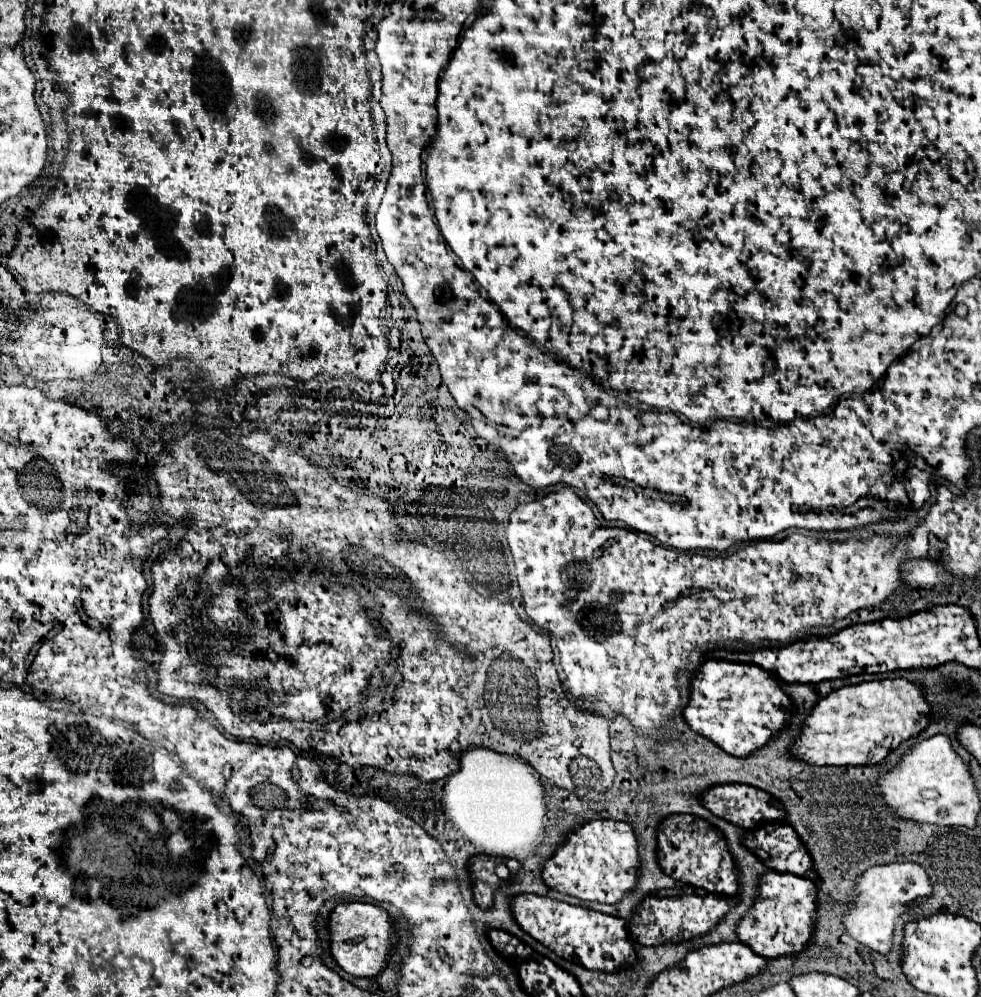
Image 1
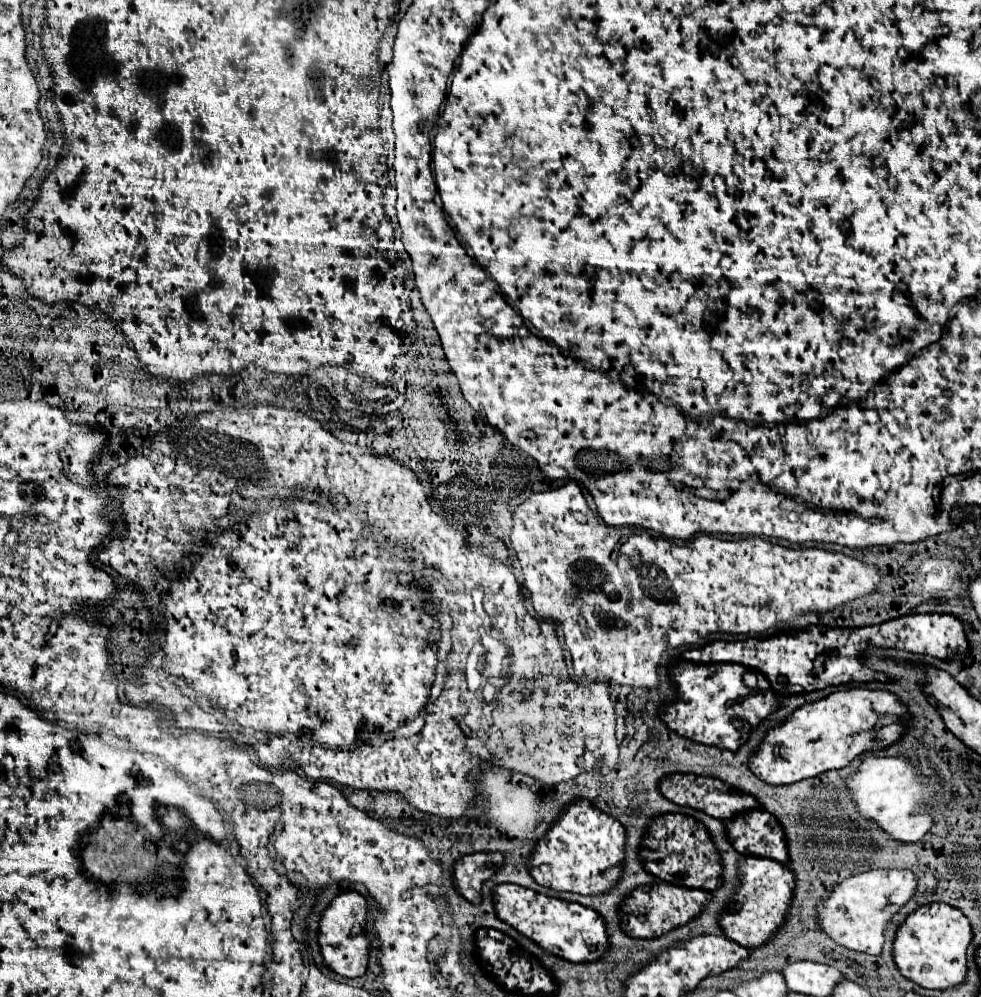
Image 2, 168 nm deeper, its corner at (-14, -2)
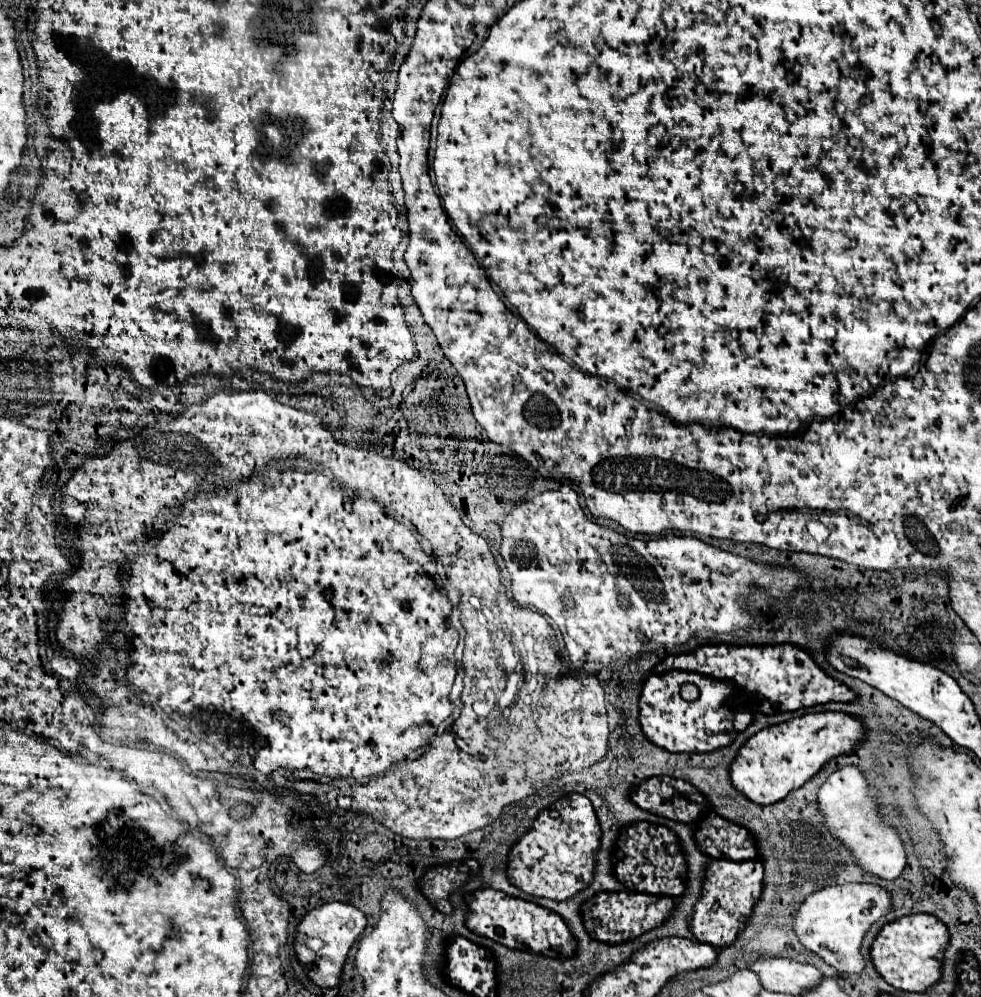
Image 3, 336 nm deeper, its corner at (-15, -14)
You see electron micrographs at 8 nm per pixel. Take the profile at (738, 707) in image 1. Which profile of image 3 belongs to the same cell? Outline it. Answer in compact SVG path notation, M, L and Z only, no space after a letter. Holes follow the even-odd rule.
M667 671L659 675L647 675L639 697L639 725L643 729L643 735L653 745L671 753L705 753L727 747L739 731L747 729L753 719L751 711L735 707L735 703L731 703L731 693L735 693L731 683L711 677L707 679L699 673ZM683 683L695 683L699 687L701 695L697 701L689 703L681 699L679 689Z

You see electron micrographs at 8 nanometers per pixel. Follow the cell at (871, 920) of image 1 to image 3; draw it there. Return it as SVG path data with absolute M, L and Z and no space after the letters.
M845 883L827 885L811 893L795 911L793 931L799 943L817 953L825 963L835 967L839 973L861 973L865 961L861 957L861 941L869 927L891 909L891 895L879 885L867 883Z

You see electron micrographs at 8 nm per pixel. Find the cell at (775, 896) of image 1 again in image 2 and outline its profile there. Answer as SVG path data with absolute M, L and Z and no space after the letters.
M744 857L740 861L740 881L742 885L734 897L736 903L720 915L720 927L728 939L750 949L766 943L766 939L782 927L786 911L790 911L790 895L794 895L794 873L772 859Z

